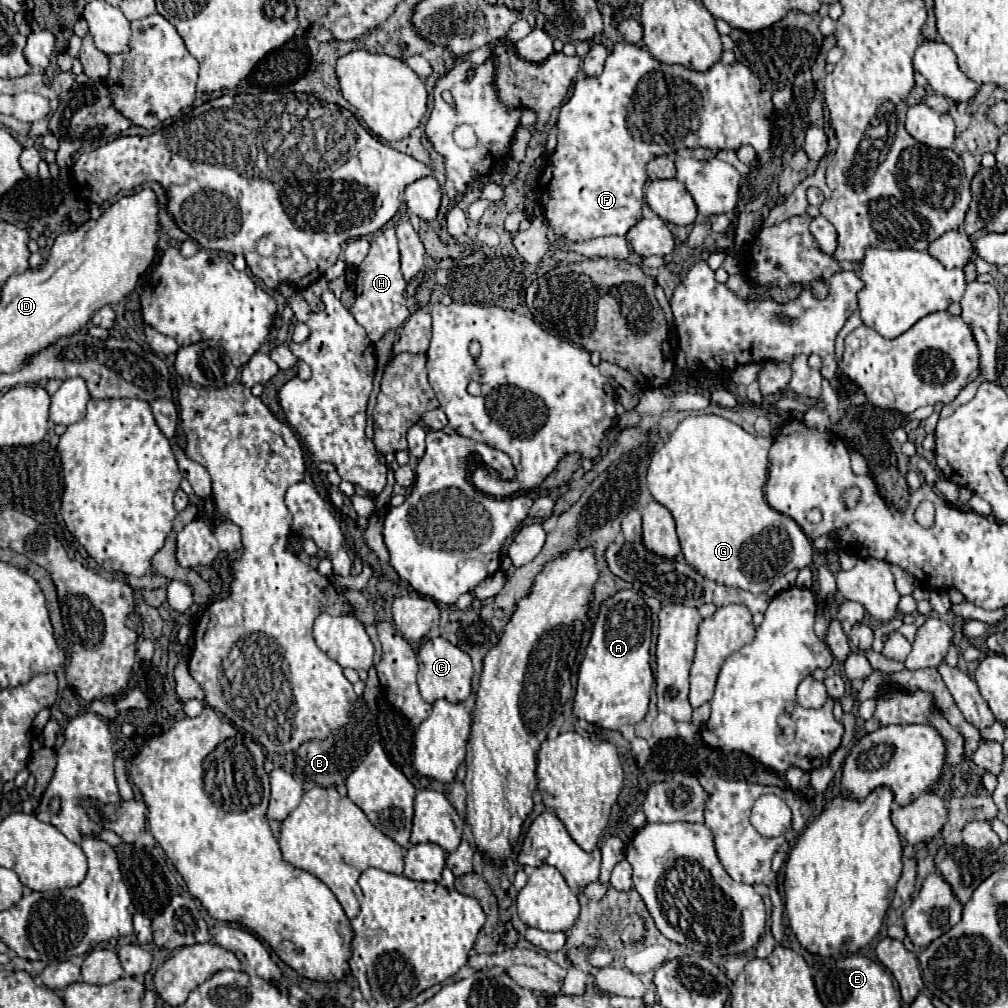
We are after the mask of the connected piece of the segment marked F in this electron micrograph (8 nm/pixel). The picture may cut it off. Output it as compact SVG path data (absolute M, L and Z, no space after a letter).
M616 42L610 48L610 54L606 58L604 64L604 72L600 76L578 76L576 84L574 84L574 92L570 96L570 100L560 108L558 114L558 146L540 178L540 202L544 206L546 212L546 220L550 224L550 228L554 230L556 236L562 236L566 240L572 242L584 242L590 238L598 238L598 236L624 236L640 218L640 210L644 204L644 184L648 180L646 176L646 164L662 154L670 154L676 150L676 146L686 138L686 136L696 136L696 142L702 148L710 148L710 150L738 150L742 146L752 146L756 150L756 154L764 154L770 150L772 146L772 138L774 138L774 122L772 122L772 112L774 112L774 104L772 104L772 90L766 90L766 86L762 86L762 80L742 62L732 62L732 64L722 64L716 62L710 70L706 72L696 72L692 68L680 66L680 64L662 64L656 58L652 58L652 54L644 48L644 46L634 46L628 42Z

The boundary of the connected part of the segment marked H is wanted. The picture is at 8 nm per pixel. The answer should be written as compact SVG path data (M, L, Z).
M392 226L384 228L370 242L370 252L364 258L364 262L358 266L358 278L360 278L360 286L358 286L356 302L350 308L350 312L356 318L356 322L366 330L370 342L374 342L372 336L376 336L376 340L380 340L388 330L402 326L402 324L398 324L398 318L392 318L386 314L386 304L406 304L406 300L402 298L402 292L406 288L406 280L400 272L398 240L396 240L396 232Z

